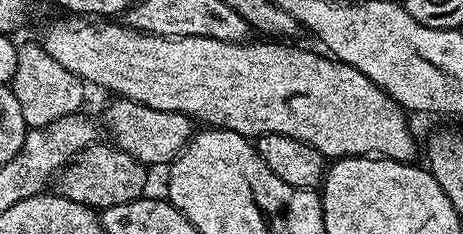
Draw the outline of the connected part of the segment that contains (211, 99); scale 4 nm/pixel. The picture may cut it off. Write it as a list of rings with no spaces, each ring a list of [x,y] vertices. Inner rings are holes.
[[[65,18],[69,20],[57,20],[45,28],[45,40],[43,46],[47,54],[55,58],[61,66],[71,70],[75,75],[81,77],[86,85],[98,84],[109,92],[117,92],[118,97],[126,100],[134,100],[140,104],[151,106],[151,110],[163,110],[164,112],[181,112],[185,116],[200,122],[210,128],[226,128],[240,136],[256,138],[263,134],[283,134],[287,138],[295,138],[299,142],[307,142],[315,146],[321,155],[326,158],[340,158],[342,156],[375,156],[387,160],[400,160],[409,162],[414,159],[417,152],[417,144],[413,141],[413,132],[409,129],[407,113],[401,105],[396,104],[382,88],[375,86],[359,70],[347,66],[341,60],[334,60],[328,55],[317,52],[304,52],[301,48],[287,48],[283,42],[261,42],[265,44],[253,44],[254,42],[242,42],[232,44],[231,42],[219,42],[215,38],[167,38],[166,36],[149,36],[146,32],[136,32],[135,29],[121,22],[90,22],[85,18]]]

